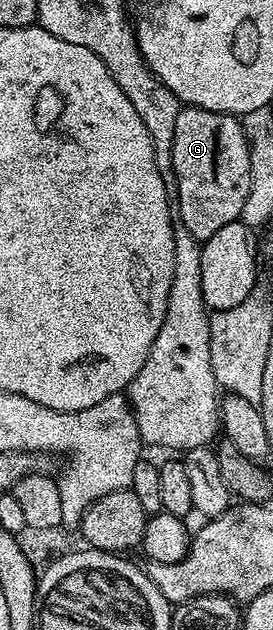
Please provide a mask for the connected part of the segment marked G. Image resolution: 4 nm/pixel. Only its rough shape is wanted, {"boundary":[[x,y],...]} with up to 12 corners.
{"boundary":[[184,106],[175,209],[205,242],[240,218],[252,152],[237,115]]}

